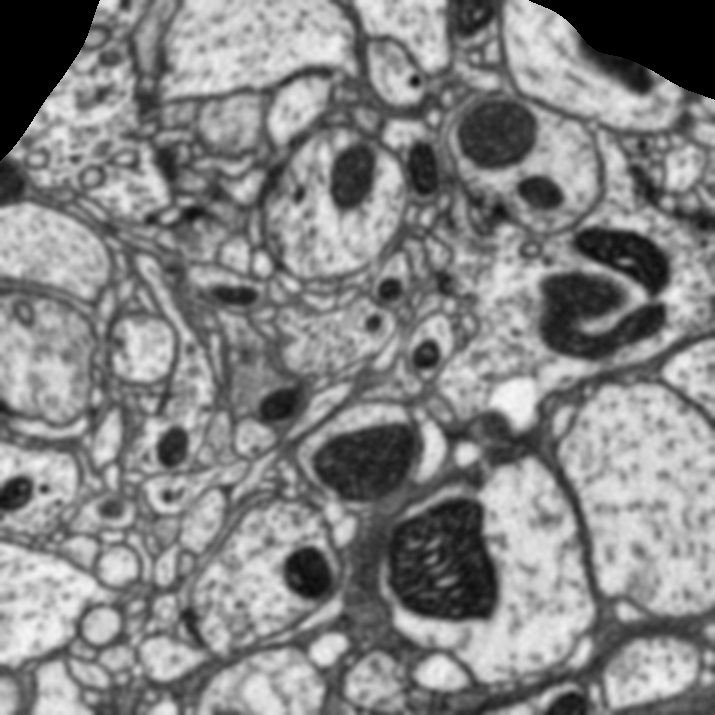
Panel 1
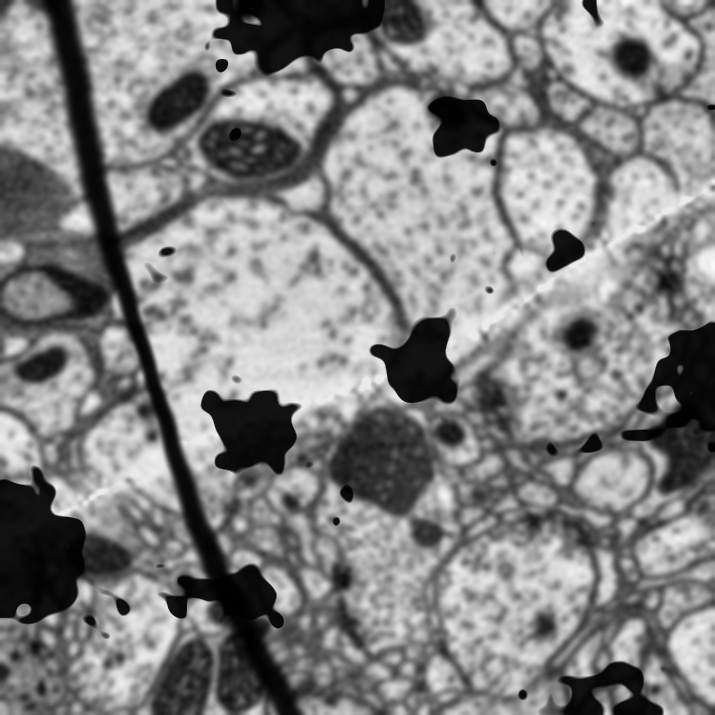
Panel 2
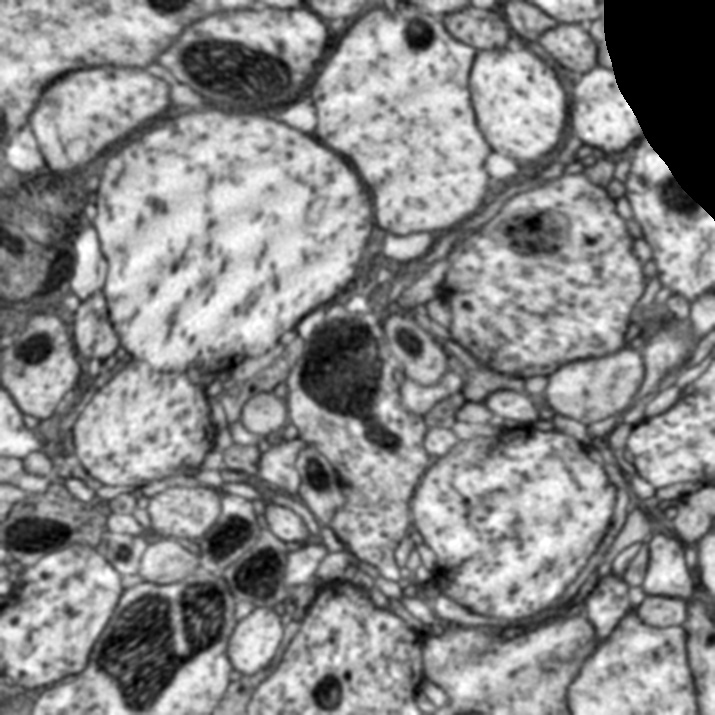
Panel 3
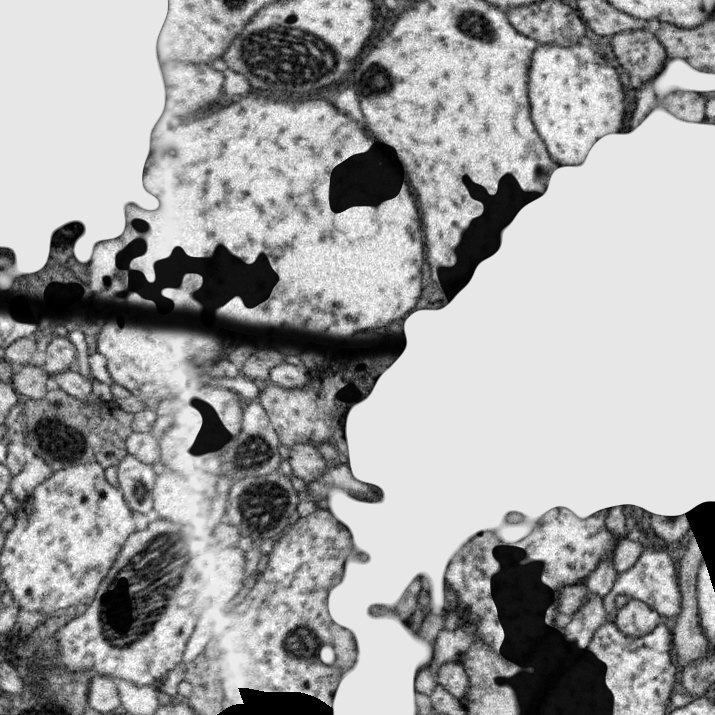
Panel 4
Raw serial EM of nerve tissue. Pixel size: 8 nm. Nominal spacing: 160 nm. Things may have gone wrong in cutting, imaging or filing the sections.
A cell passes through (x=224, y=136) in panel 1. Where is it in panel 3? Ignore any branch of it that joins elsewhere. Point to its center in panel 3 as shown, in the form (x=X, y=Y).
(x=518, y=685)

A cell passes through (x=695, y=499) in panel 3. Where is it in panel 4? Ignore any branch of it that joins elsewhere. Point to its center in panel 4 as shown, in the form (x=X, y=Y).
(x=671, y=524)

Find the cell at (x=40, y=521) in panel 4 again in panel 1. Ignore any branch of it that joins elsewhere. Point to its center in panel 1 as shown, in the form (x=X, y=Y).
(x=118, y=564)

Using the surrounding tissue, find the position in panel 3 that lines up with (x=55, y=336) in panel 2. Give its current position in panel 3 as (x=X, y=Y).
(x=26, y=312)

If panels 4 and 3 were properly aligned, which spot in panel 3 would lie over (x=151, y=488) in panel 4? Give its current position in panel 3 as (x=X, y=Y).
(x=136, y=562)

